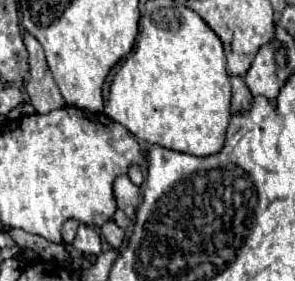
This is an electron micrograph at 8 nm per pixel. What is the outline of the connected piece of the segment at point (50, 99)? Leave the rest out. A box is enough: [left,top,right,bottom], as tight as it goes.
[23,32,67,114]

